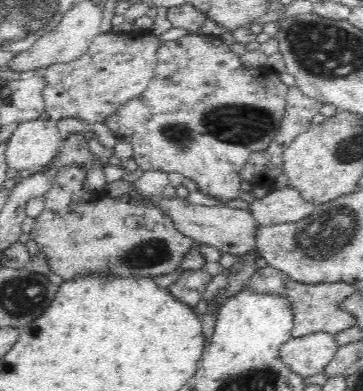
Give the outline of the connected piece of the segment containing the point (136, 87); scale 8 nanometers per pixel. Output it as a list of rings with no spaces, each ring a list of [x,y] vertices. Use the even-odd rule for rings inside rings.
[[[151,30],[127,34],[101,33],[77,60],[53,64],[42,71],[46,79],[43,94],[45,111],[55,123],[78,119],[85,123],[106,124],[129,100],[137,99],[150,86],[158,64],[159,46],[164,41]]]

